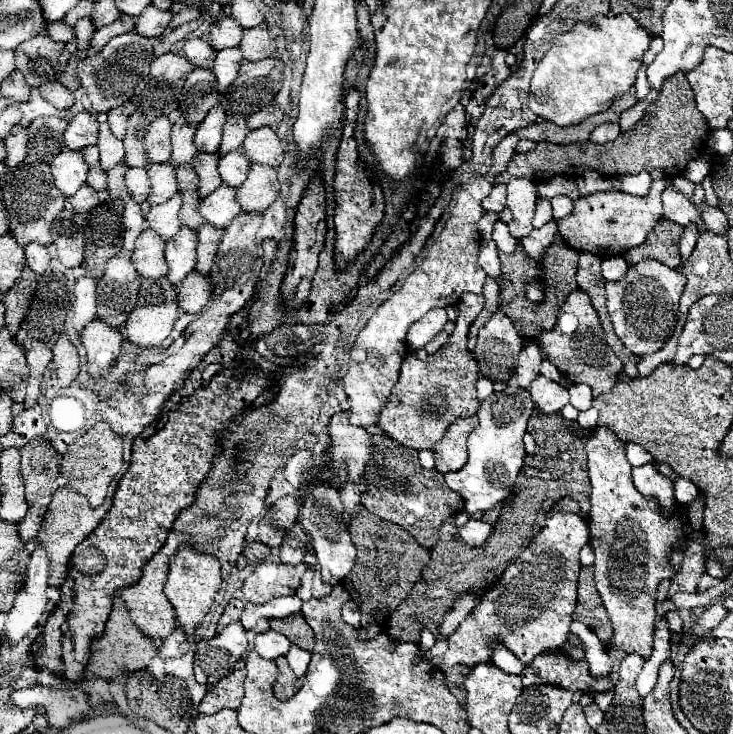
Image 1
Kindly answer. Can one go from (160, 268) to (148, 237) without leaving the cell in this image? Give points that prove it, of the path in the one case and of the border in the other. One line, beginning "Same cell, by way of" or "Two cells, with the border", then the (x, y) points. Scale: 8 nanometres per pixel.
Same cell, by way of (152, 253)

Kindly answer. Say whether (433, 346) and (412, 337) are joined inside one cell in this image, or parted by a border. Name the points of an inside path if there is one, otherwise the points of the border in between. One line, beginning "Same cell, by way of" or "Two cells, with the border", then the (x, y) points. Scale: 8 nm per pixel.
Two cells, with the border (424, 348), (431, 340), (433, 340), (433, 338), (435, 338), (435, 336), (443, 329), (443, 326), (445, 326), (445, 324), (448, 321)

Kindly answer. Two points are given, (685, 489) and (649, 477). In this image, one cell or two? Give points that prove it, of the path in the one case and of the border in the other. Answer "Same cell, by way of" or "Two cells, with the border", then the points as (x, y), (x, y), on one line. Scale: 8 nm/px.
Two cells, with the border (654, 463), (656, 469), (661, 474), (667, 475), (672, 480), (672, 483), (674, 483), (674, 495), (678, 503)

